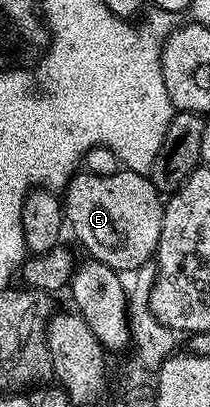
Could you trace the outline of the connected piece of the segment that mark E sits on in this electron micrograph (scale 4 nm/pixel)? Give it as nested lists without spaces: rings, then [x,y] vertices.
[[[117,168],[114,174],[84,174],[78,172],[69,180],[63,190],[63,218],[73,229],[75,237],[81,241],[88,257],[94,262],[102,262],[112,270],[139,268],[156,255],[159,236],[163,232],[165,208],[163,198],[153,186],[153,179],[133,170]]]

